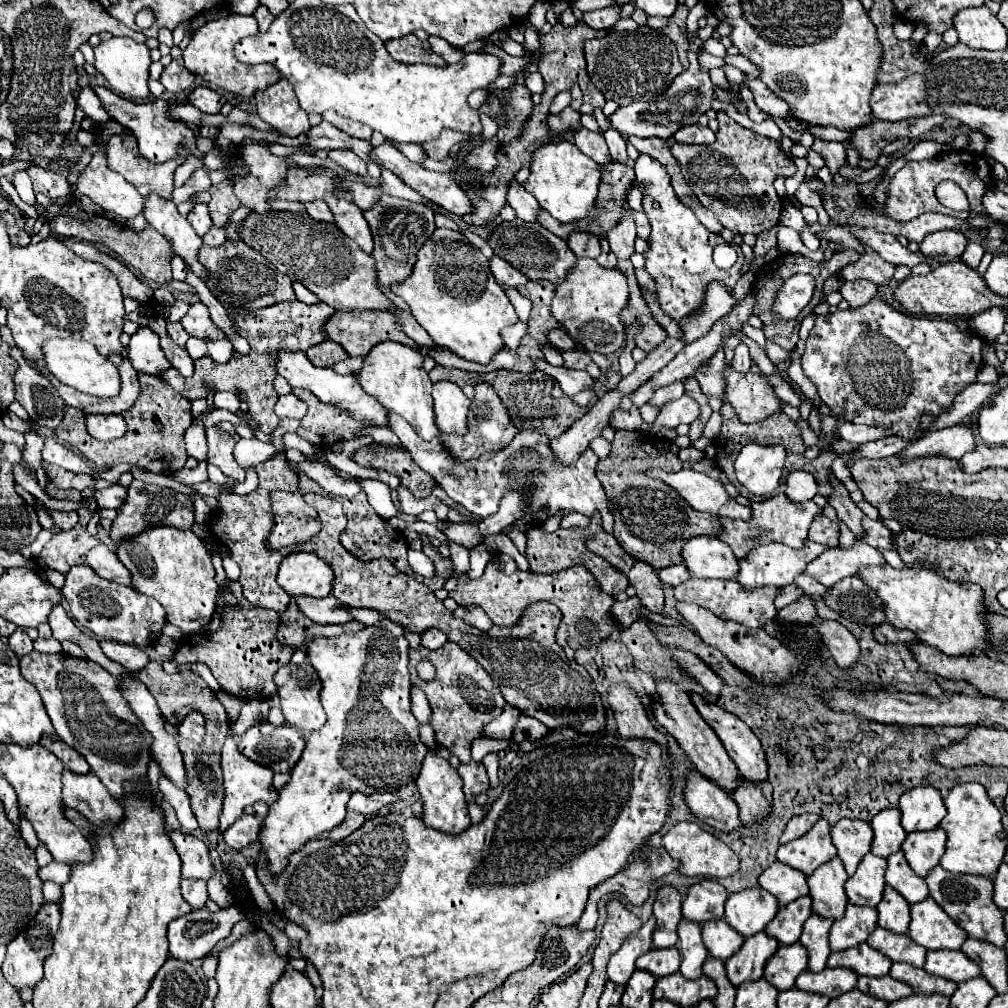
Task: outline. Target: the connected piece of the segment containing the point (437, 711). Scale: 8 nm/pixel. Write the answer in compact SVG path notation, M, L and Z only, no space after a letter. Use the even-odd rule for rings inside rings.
M448 641L444 643L440 649L424 649L424 645L420 645L418 649L410 649L408 651L408 671L410 671L410 679L412 685L420 687L432 707L432 729L436 733L436 741L440 745L444 745L452 755L456 755L462 763L472 761L470 757L470 743L476 737L482 737L482 727L488 725L488 721L496 719L502 711L504 711L504 697L496 685L496 681L492 681L492 677L476 663L476 659L470 657L470 653L466 653L464 649L460 649L460 645ZM420 659L430 659L436 667L436 677L432 681L424 681L418 677L416 665L420 663Z

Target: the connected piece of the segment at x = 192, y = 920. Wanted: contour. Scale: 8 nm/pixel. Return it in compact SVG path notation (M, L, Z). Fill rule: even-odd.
M202 907L198 911L190 911L188 915L182 915L178 919L174 919L170 925L168 925L168 941L170 941L170 955L174 959L180 959L180 961L194 961L194 959L204 959L212 949L214 945L228 937L234 923L240 921L244 917L244 913L238 909L238 907L228 907L228 909L222 909L220 913L212 913L210 909Z

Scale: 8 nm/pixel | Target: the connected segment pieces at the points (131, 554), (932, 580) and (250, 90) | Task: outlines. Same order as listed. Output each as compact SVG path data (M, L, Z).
M148 529L138 537L122 541L116 555L124 563L124 567L130 569L134 589L152 595L166 609L166 623L176 625L184 635L198 633L204 625L208 625L216 611L216 573L202 539L196 537L190 529Z
M864 567L858 571L858 577L864 579L886 603L888 621L898 629L910 629L920 641L948 655L972 653L972 649L984 649L984 653L990 651L988 609L984 609L984 593L980 585L958 585L922 567Z
M228 15L228 17L220 17L214 21L208 21L206 25L202 25L190 39L188 47L184 49L182 57L184 57L184 67L192 73L202 75L206 81L214 83L216 87L222 87L230 93L236 95L254 95L256 89L266 89L268 85L276 83L280 79L280 73L276 73L274 65L262 63L262 65L244 65L240 61L236 61L234 57L234 45L238 39L246 37L246 35L256 35L258 33L258 21L254 17L246 17L246 15Z

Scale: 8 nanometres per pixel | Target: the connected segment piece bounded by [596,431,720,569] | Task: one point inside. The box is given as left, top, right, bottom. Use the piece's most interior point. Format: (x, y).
(651, 521)

